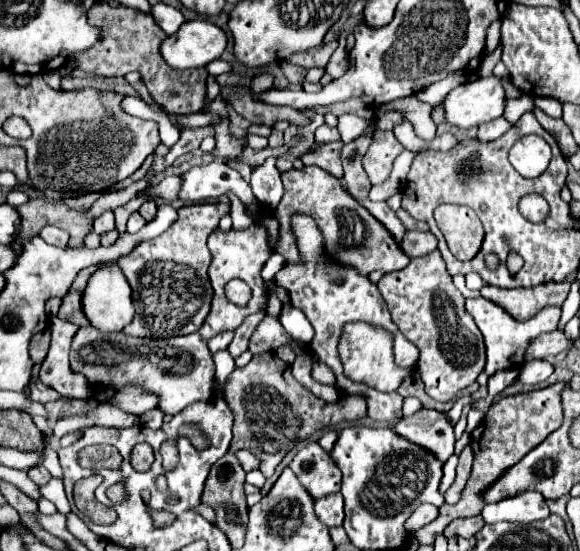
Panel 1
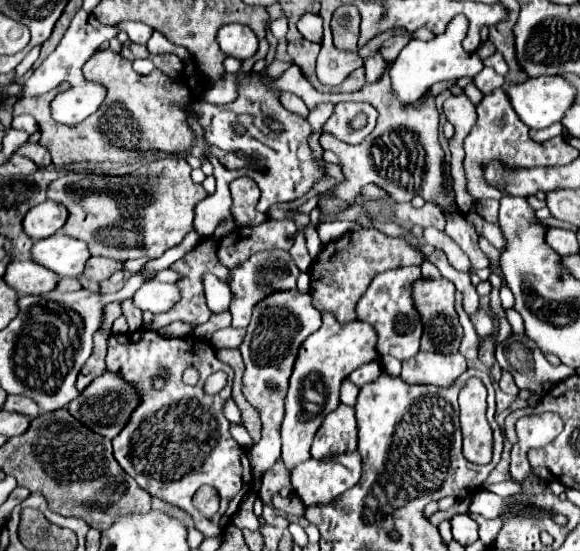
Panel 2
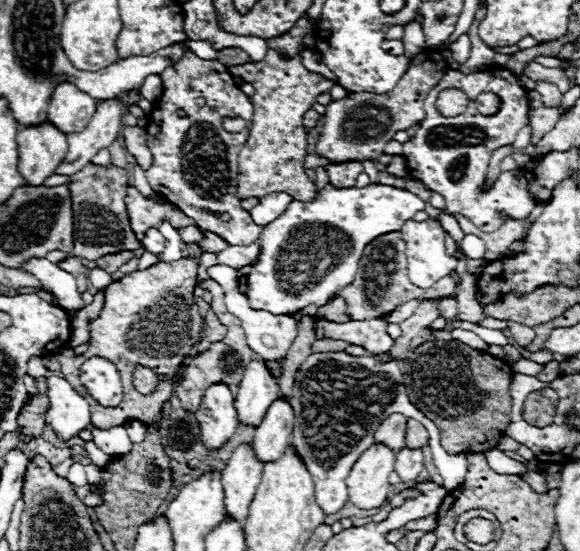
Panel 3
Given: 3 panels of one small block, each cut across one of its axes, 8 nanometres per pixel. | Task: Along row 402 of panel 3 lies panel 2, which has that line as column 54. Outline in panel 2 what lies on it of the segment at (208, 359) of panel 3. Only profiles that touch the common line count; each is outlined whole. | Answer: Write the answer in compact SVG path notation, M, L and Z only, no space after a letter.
M168 156L142 166L134 174L120 176L120 206L116 192L106 192L118 188L112 188L112 182L100 174L64 174L48 186L48 198L68 208L70 218L62 230L84 240L92 256L122 262L142 256L160 258L194 230L194 208L206 198L206 190L192 182L190 172L192 168L182 156Z

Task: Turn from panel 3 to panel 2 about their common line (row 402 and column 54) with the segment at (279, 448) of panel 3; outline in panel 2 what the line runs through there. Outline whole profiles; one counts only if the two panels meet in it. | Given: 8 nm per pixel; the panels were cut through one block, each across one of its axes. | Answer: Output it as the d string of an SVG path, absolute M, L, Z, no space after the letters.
M28 260L28 262L12 262L6 270L4 280L20 292L20 296L28 294L44 294L58 286L60 276L56 272Z

